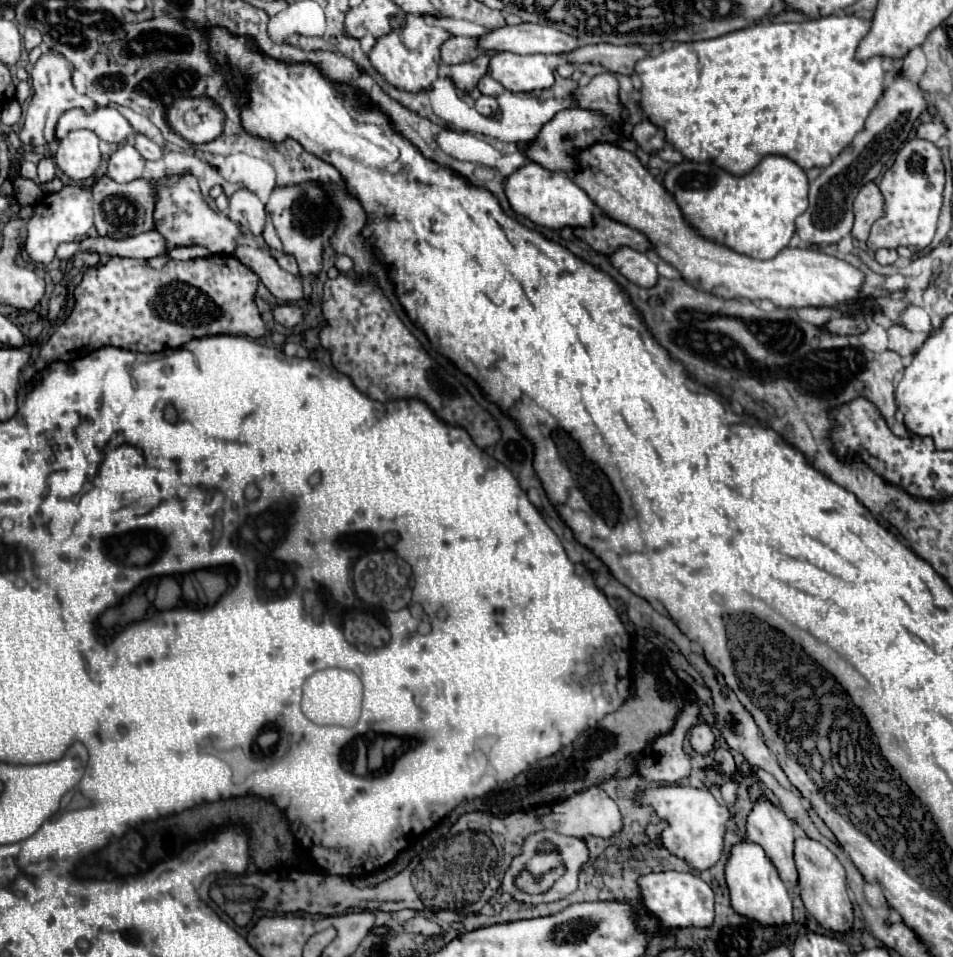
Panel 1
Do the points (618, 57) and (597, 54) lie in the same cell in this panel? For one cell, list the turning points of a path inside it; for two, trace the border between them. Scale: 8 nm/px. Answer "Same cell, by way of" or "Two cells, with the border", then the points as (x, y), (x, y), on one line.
Same cell, by way of (607, 59)

